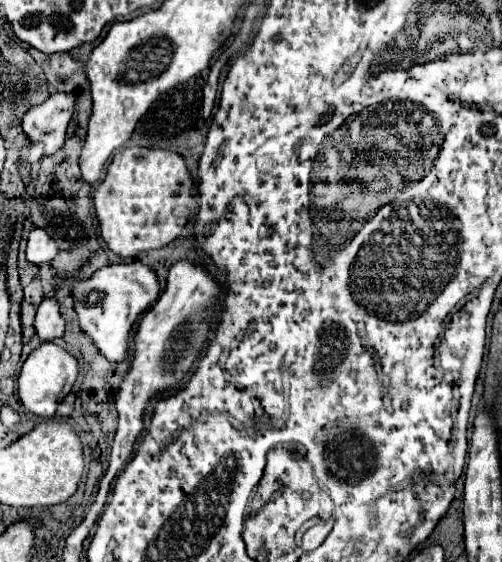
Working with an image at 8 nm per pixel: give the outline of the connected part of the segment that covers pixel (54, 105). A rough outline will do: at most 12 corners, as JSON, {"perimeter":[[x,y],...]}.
{"perimeter":[[53,94],[23,116],[31,142],[55,154],[67,136],[73,96]]}

